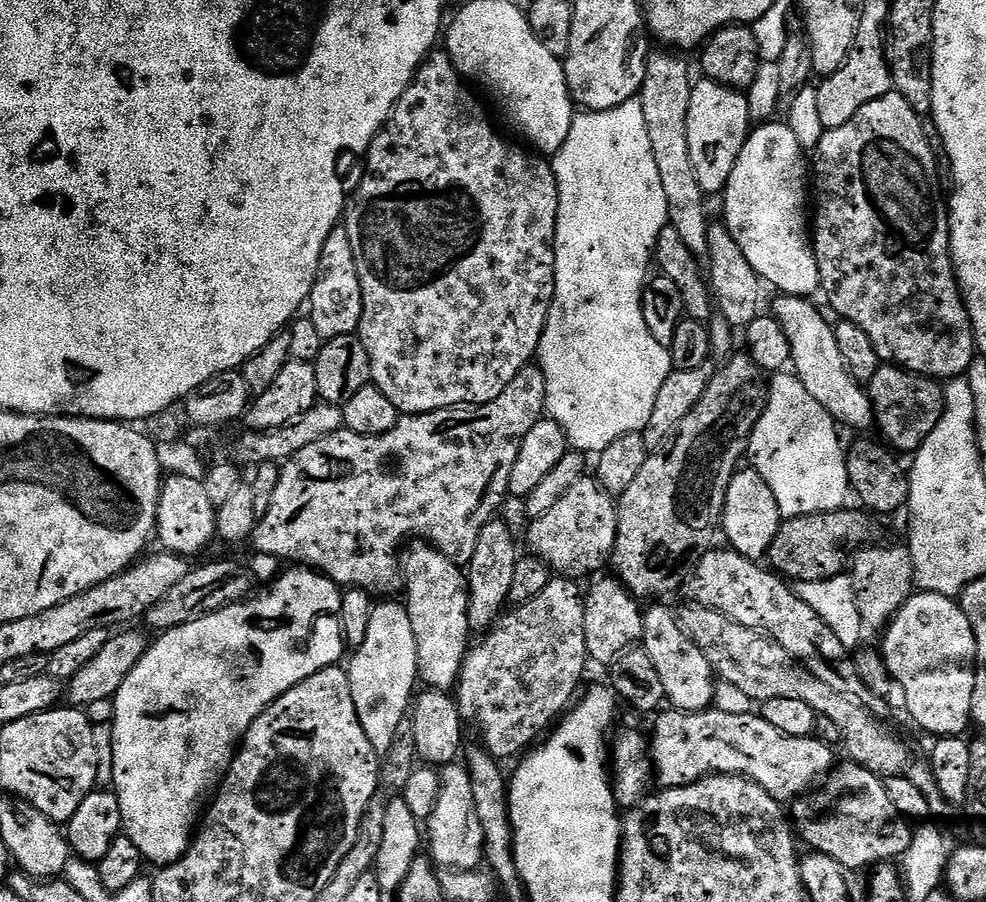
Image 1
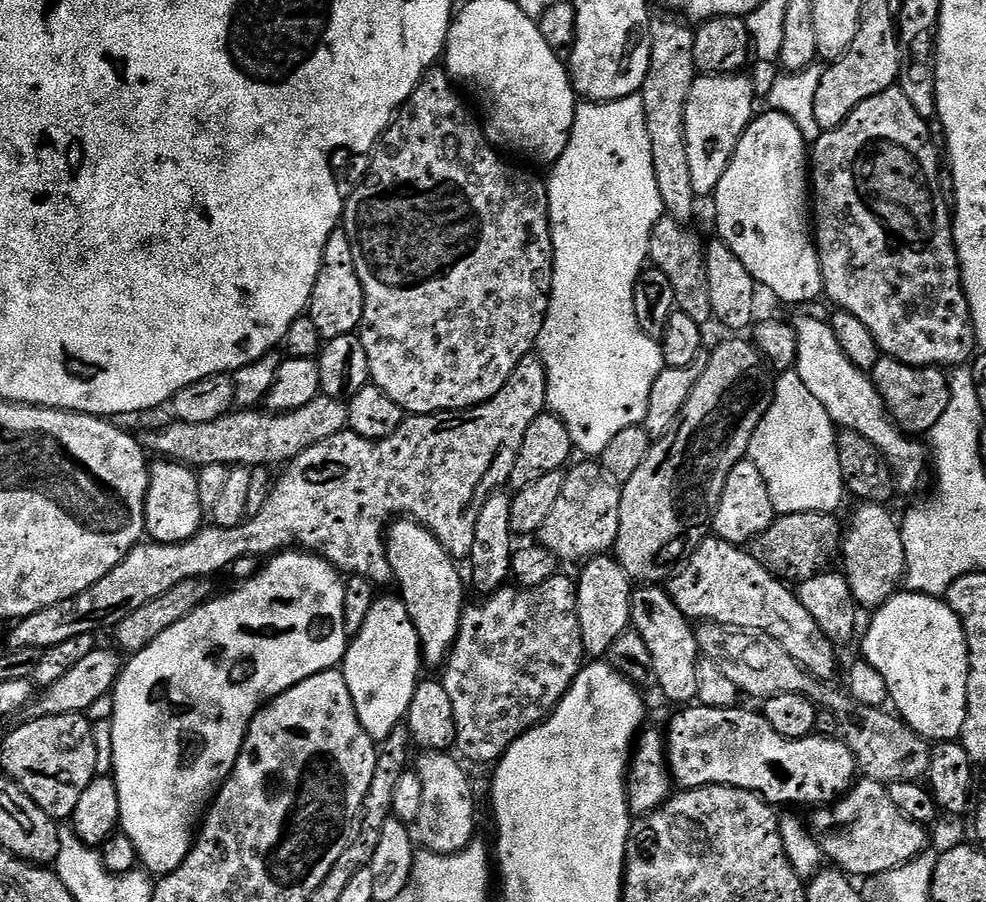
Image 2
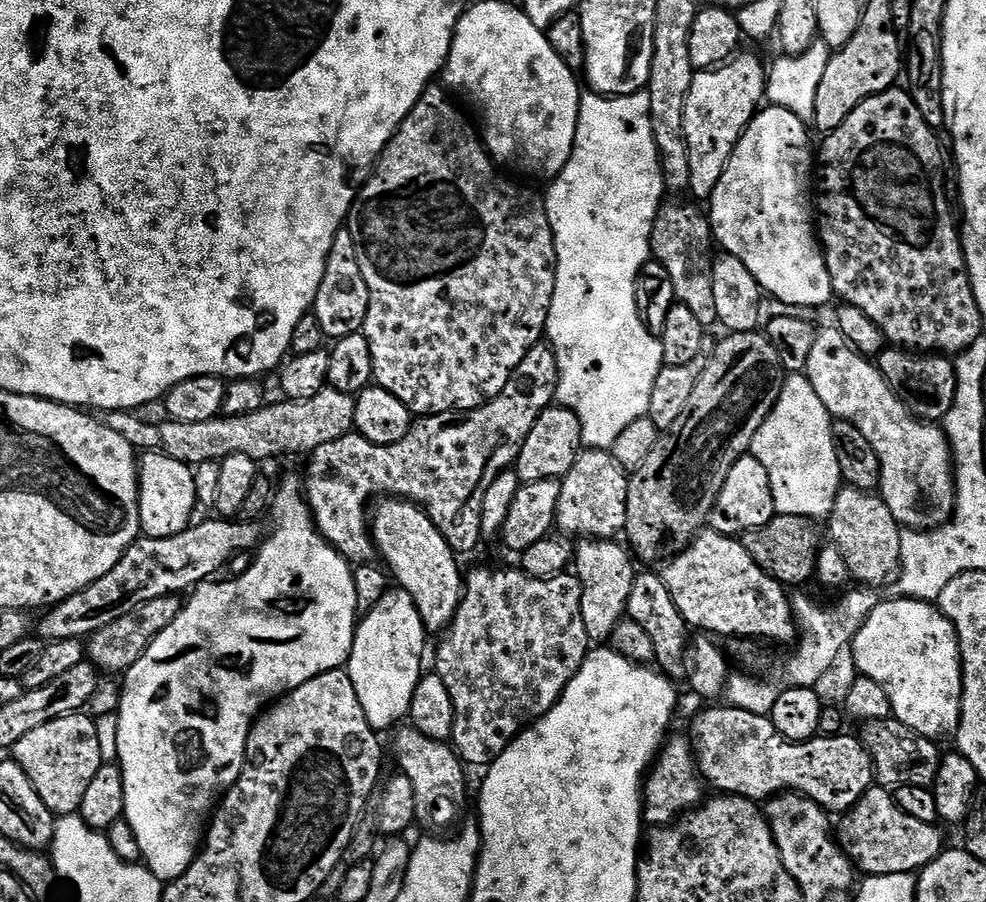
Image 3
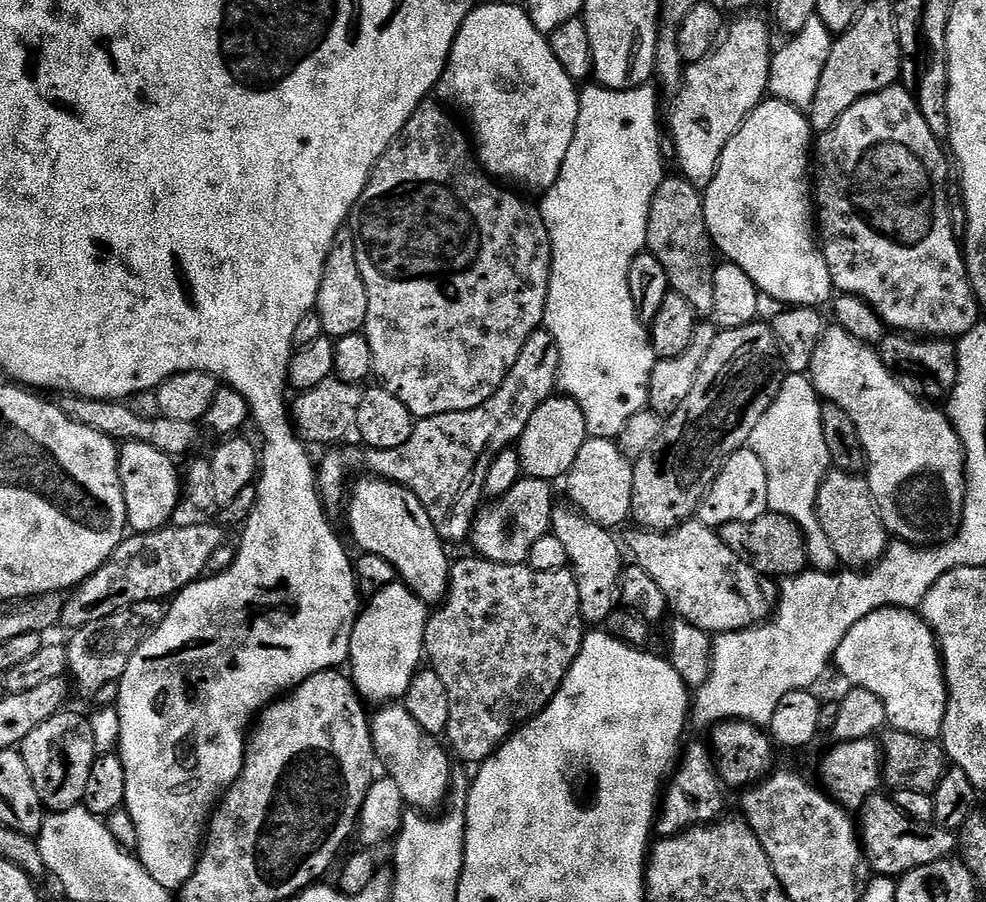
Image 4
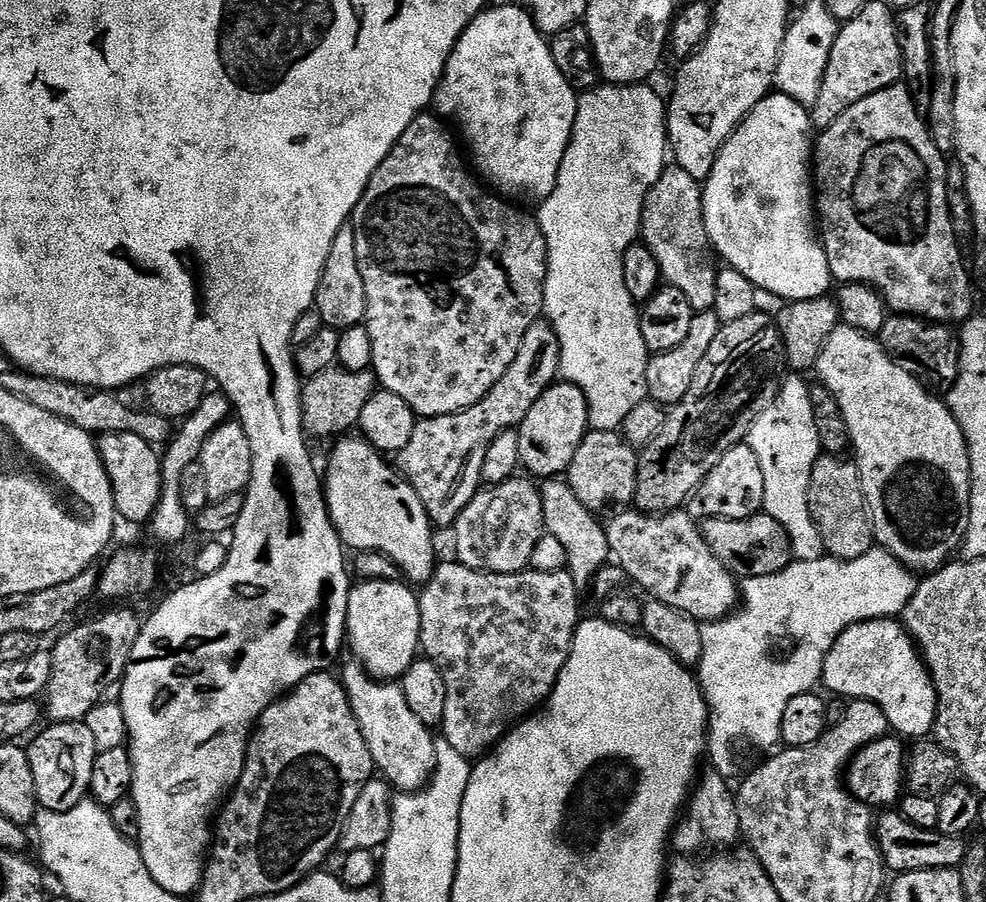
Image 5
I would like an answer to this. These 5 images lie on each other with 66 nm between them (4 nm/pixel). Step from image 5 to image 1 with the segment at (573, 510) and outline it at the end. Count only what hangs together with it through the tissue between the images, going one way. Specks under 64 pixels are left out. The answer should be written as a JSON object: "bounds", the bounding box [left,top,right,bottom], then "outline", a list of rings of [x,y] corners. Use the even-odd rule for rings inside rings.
{"bounds":[584,580,644,665],"outline":[[[600,580],[584,596],[586,614],[586,650],[593,665],[611,665],[623,652],[639,645],[644,638],[644,612],[637,600],[619,580]]]}

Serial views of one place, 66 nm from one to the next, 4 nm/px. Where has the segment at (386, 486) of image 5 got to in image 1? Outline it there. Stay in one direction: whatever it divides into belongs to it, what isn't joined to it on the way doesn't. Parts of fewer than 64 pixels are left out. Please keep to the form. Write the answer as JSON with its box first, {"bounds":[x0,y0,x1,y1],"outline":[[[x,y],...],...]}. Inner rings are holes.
{"bounds":[402,542,470,693],"outline":[[[412,542],[407,545],[408,553],[403,553],[402,556],[402,572],[403,575],[406,577],[406,584],[408,580],[408,600],[406,599],[406,607],[408,609],[408,613],[410,614],[410,626],[414,626],[414,642],[416,643],[416,653],[418,654],[418,676],[421,681],[424,680],[429,689],[435,690],[437,692],[447,692],[451,693],[453,689],[456,687],[456,681],[460,679],[460,671],[462,670],[462,666],[464,665],[464,656],[468,653],[469,647],[470,647],[470,639],[468,640],[468,636],[470,637],[470,629],[468,626],[468,581],[466,579],[465,573],[462,571],[461,565],[455,564],[450,558],[446,558],[441,554],[439,550],[436,548],[433,548],[431,544],[427,542]]]}

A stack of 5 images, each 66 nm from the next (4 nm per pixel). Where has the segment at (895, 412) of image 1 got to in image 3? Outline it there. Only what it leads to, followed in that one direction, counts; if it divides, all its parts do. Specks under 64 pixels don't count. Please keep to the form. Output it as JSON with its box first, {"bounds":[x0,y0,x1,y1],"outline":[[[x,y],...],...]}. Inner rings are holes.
{"bounds":[874,347,956,422],"outline":[[[885,347],[874,363],[889,384],[896,389],[904,405],[914,416],[925,422],[943,421],[945,414],[954,406],[956,393],[956,365],[944,354],[917,354],[906,348]]]}

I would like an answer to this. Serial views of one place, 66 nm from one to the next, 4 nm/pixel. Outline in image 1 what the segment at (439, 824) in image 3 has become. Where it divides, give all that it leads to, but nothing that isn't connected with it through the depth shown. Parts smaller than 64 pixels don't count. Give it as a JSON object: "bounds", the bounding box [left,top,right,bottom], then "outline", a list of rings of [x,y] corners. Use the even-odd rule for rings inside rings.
{"bounds":[426,763,484,872],"outline":[[[459,763],[449,764],[440,772],[440,793],[426,821],[426,848],[444,870],[470,872],[479,869],[484,860],[484,835],[478,810],[474,810],[474,790],[467,767]]]}

